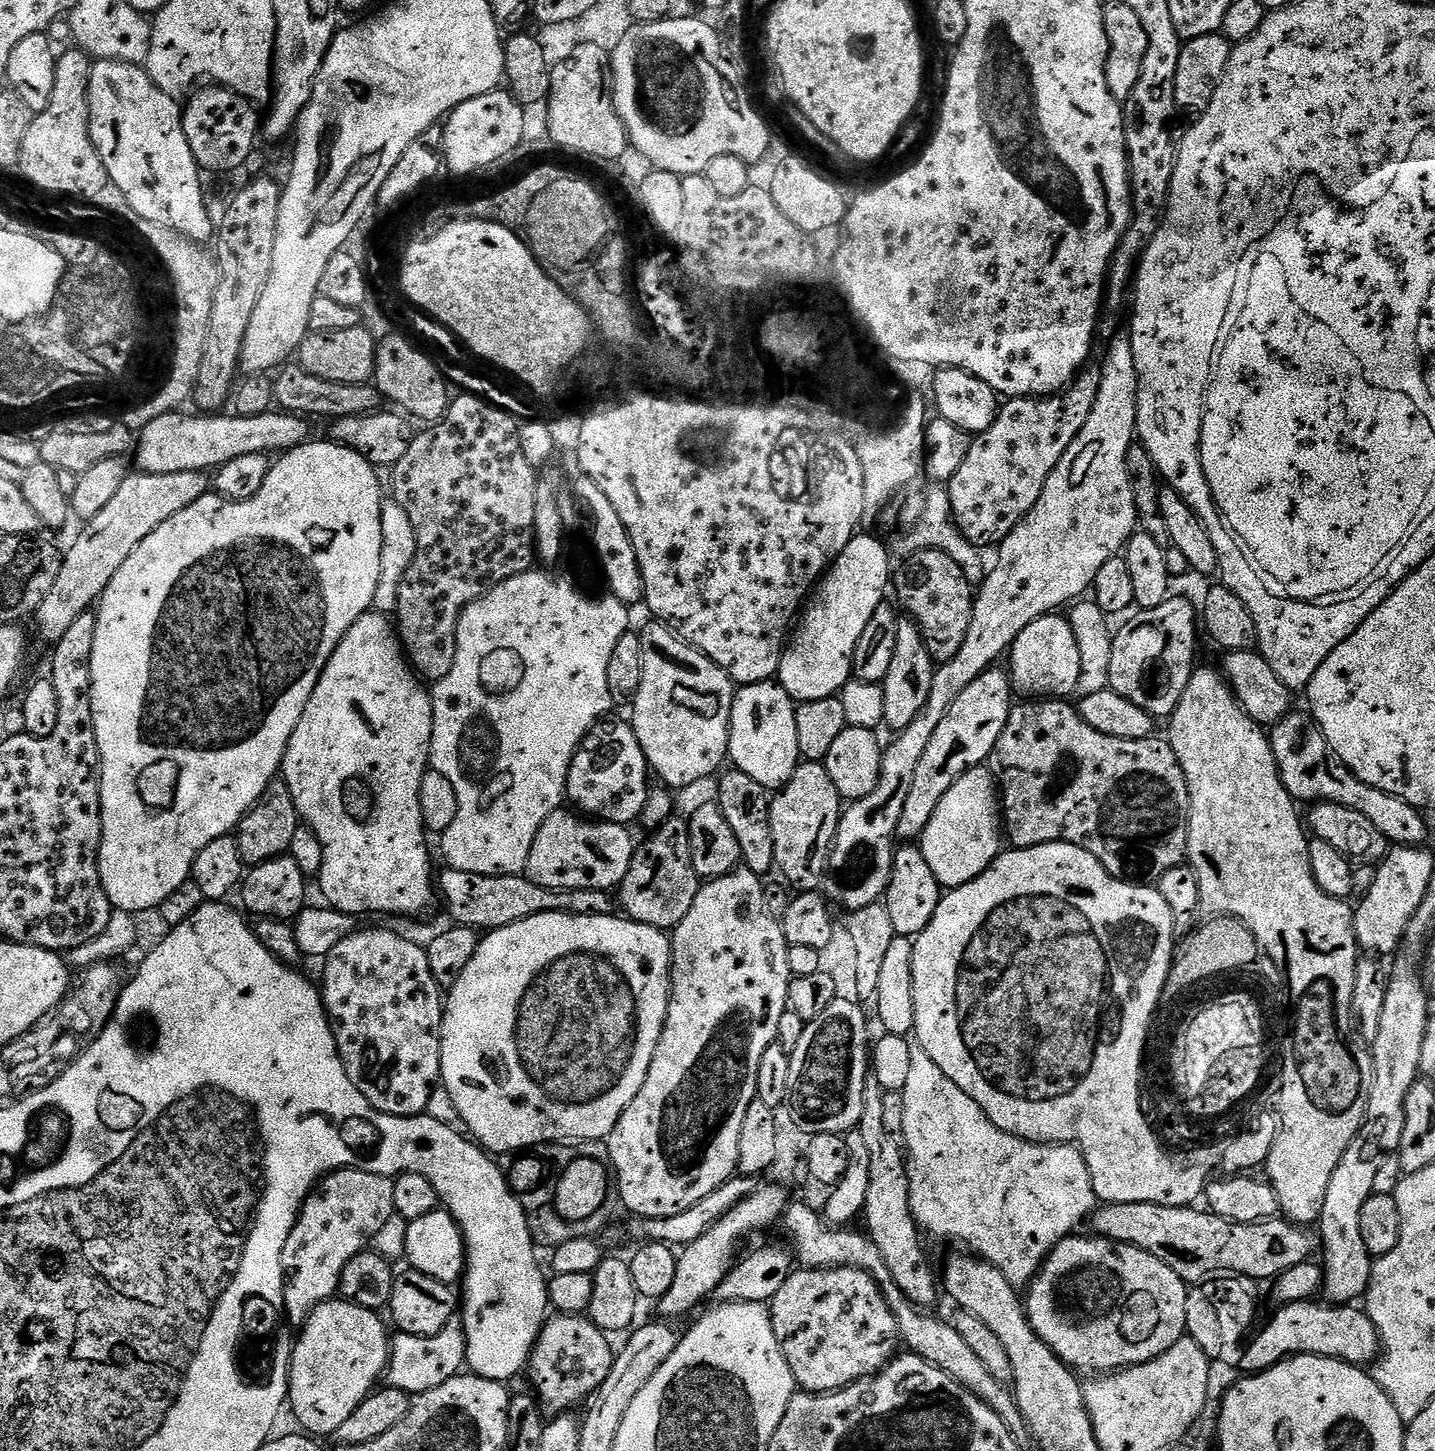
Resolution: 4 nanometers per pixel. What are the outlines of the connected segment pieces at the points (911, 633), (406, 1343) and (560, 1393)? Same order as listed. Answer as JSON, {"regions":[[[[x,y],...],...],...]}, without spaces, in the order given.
{"regions":[[[[897,619],[894,658],[890,658],[890,670],[886,670],[886,678],[882,682],[886,698],[884,724],[892,727],[893,733],[900,733],[906,726],[910,726],[910,722],[914,722],[914,718],[918,718],[918,714],[926,706],[926,698],[930,698],[935,673],[934,661],[915,620]]],[[[454,1318],[433,1336],[411,1336],[397,1331],[390,1340],[386,1384],[390,1388],[402,1388],[409,1394],[419,1394],[442,1386],[454,1378],[466,1364],[466,1338],[464,1337],[463,1319]]],[[[552,1314],[545,1319],[526,1369],[526,1376],[532,1379],[531,1391],[545,1413],[564,1414],[575,1404],[583,1405],[606,1382],[614,1359],[614,1347],[608,1340],[587,1315]]]]}

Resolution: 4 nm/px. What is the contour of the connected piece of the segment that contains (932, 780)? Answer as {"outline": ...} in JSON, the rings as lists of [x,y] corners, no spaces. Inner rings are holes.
{"outline":[[[989,670],[982,673],[950,706],[946,718],[938,722],[934,730],[934,738],[922,753],[918,762],[914,782],[910,785],[910,794],[906,794],[906,806],[902,806],[902,818],[898,818],[896,836],[904,842],[912,842],[923,836],[930,818],[934,818],[934,810],[938,810],[938,802],[972,768],[979,768],[991,757],[994,746],[1002,734],[1008,721],[1008,715],[1014,707],[1014,693],[1009,673]]]}

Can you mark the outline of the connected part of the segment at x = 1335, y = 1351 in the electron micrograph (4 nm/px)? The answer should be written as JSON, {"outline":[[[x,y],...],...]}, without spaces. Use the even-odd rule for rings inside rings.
{"outline":[[[1306,1299],[1279,1305],[1275,1309],[1277,1312],[1269,1318],[1268,1325],[1256,1337],[1252,1336],[1247,1341],[1248,1349],[1240,1356],[1241,1373],[1265,1372],[1293,1354],[1325,1356],[1357,1366],[1371,1365],[1381,1355],[1380,1336],[1367,1311],[1360,1309],[1359,1312],[1356,1306],[1325,1306],[1316,1303],[1320,1302]]]}

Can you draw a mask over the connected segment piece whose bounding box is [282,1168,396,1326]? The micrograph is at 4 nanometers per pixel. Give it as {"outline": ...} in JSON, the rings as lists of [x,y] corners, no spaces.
{"outline":[[[339,1168],[317,1183],[300,1205],[300,1215],[282,1250],[285,1278],[282,1308],[288,1311],[290,1323],[303,1325],[318,1305],[337,1295],[346,1262],[371,1245],[395,1210],[393,1177]]]}

